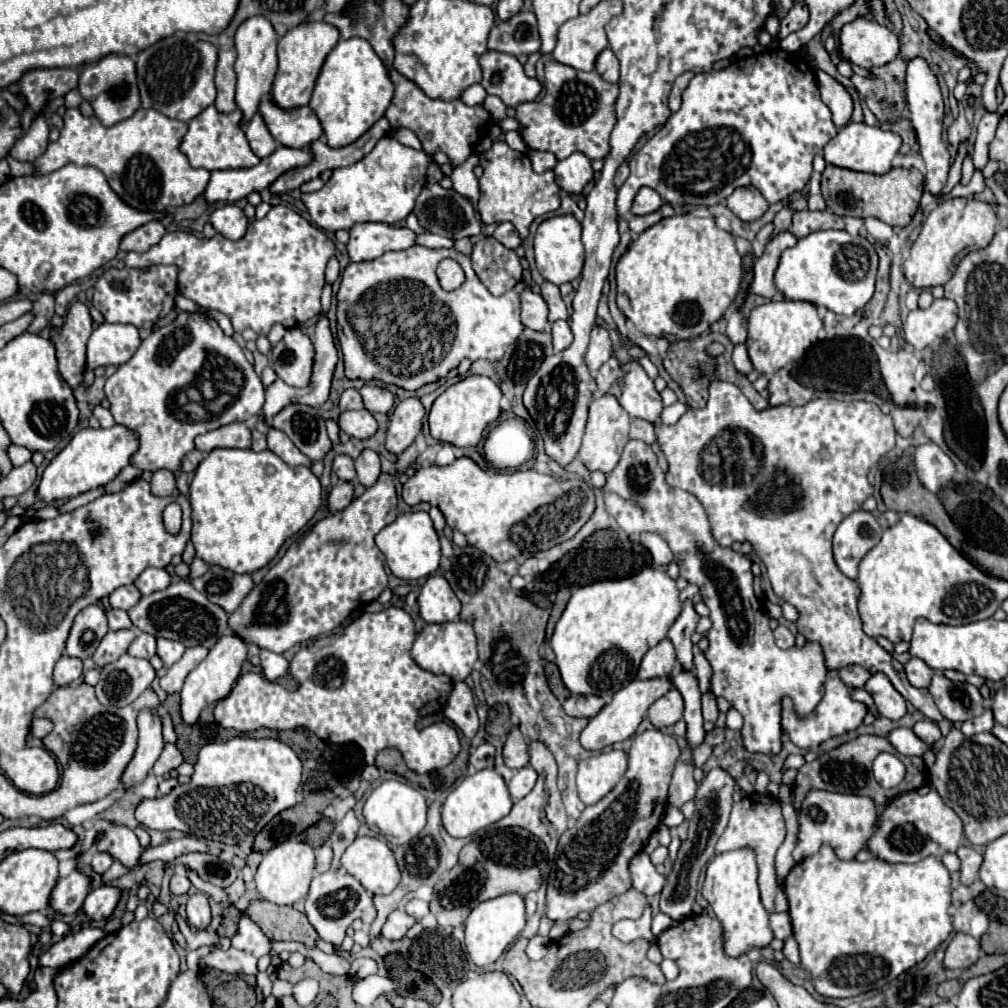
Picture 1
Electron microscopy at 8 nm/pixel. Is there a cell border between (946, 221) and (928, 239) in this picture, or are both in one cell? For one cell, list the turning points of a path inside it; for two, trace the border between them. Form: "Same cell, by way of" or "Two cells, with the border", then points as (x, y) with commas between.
Same cell, by way of (943, 233)

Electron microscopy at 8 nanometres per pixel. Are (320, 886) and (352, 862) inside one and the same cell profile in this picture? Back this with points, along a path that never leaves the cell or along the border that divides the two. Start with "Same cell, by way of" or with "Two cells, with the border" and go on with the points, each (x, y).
Two cells, with the border (340, 866), (341, 869), (345, 869), (345, 873), (353, 875), (357, 881), (360, 881), (361, 885), (367, 890), (367, 893), (371, 893), (374, 898)

